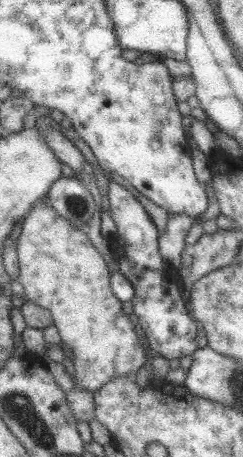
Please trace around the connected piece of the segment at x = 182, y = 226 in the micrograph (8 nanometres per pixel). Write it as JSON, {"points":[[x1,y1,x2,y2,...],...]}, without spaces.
{"points":[[187,213,170,215,164,234,160,236,160,252,176,273,184,267,181,256,183,250,189,249,187,235,194,224,195,219]]}

